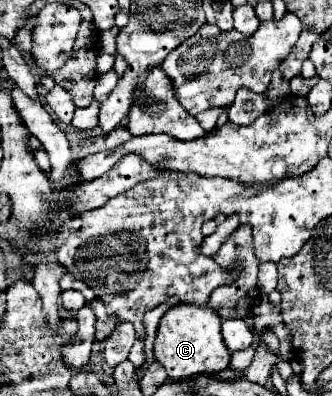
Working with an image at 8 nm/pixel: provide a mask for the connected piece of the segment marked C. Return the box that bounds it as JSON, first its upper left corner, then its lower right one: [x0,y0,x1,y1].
[155,304,231,380]

